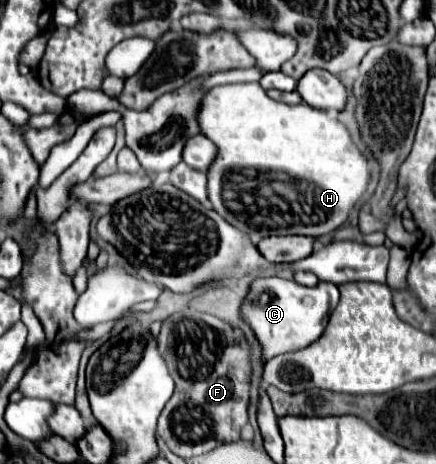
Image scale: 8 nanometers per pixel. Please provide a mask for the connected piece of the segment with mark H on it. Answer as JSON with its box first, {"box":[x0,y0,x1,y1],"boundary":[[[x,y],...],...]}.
{"box":[197,83,369,243],"boundary":[[[235,83],[235,85],[221,85],[221,87],[213,87],[205,93],[205,99],[201,101],[201,115],[197,115],[197,123],[201,123],[201,133],[211,139],[217,147],[217,159],[213,159],[213,167],[209,167],[207,171],[207,195],[209,201],[213,205],[213,209],[233,227],[237,227],[239,231],[243,231],[245,235],[249,235],[253,239],[253,243],[257,243],[263,237],[271,237],[271,235],[305,235],[305,237],[319,237],[319,235],[327,235],[333,233],[337,227],[341,227],[347,217],[349,211],[353,209],[355,201],[361,199],[361,195],[367,189],[369,183],[369,167],[365,157],[359,153],[359,149],[353,145],[347,129],[337,121],[331,119],[327,115],[338,115],[341,111],[336,109],[317,109],[309,107],[307,103],[299,103],[299,105],[287,105],[281,101],[273,101],[271,97],[267,97],[267,93],[263,91],[263,87],[259,83]]]}

